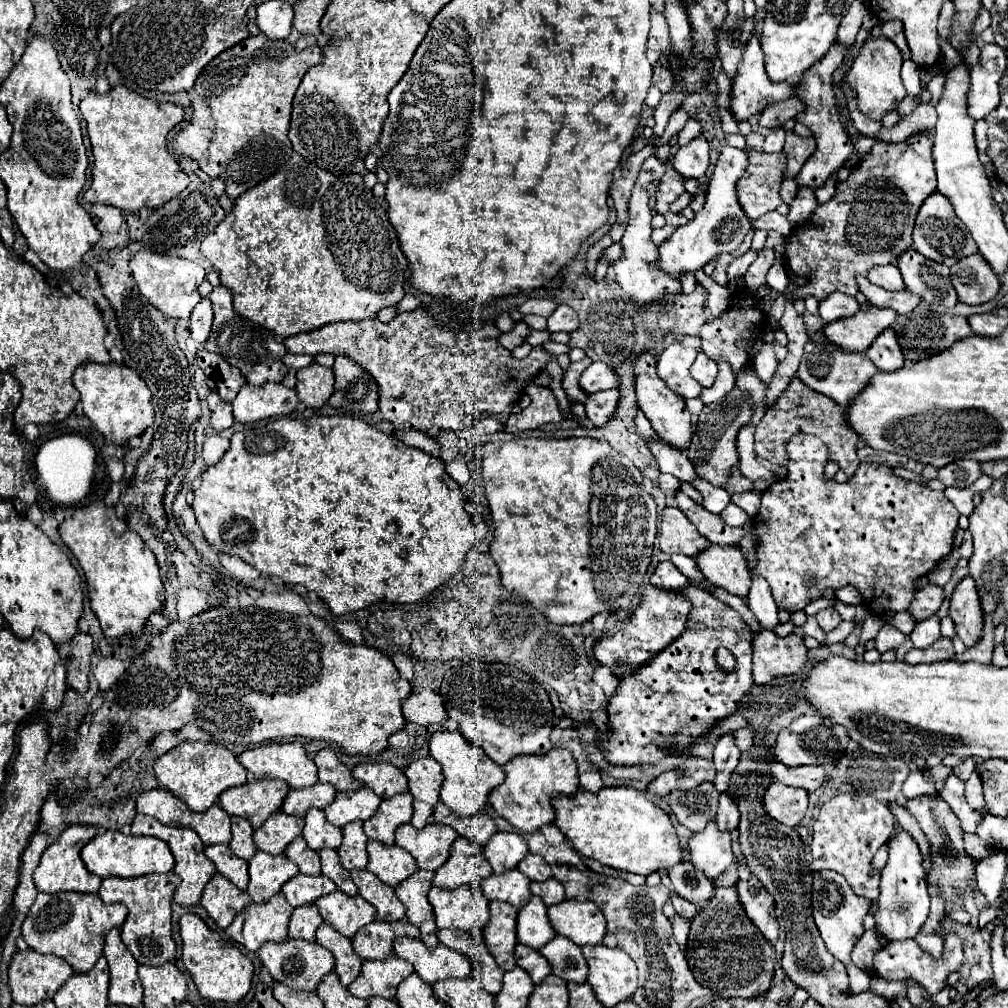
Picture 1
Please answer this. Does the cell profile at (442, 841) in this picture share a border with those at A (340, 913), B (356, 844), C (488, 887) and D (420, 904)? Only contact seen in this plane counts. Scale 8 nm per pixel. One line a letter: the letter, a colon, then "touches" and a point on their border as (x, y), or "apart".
A: apart
B: apart
C: apart
D: touches (426, 869)

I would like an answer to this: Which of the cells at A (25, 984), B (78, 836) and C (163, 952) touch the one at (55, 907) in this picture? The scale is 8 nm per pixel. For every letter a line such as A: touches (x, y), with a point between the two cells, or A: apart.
A: touches (55, 956)
B: touches (68, 891)
C: touches (115, 903)

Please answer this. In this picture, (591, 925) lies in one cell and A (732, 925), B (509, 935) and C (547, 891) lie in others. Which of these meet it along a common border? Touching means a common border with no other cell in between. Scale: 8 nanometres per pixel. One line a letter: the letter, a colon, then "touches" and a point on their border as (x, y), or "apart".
A: apart
B: apart
C: touches (557, 903)

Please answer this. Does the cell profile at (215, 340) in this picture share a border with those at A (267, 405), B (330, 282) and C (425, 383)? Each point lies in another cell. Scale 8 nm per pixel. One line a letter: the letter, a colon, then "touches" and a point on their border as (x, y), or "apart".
A: touches (263, 383)
B: touches (248, 318)
C: touches (284, 345)

